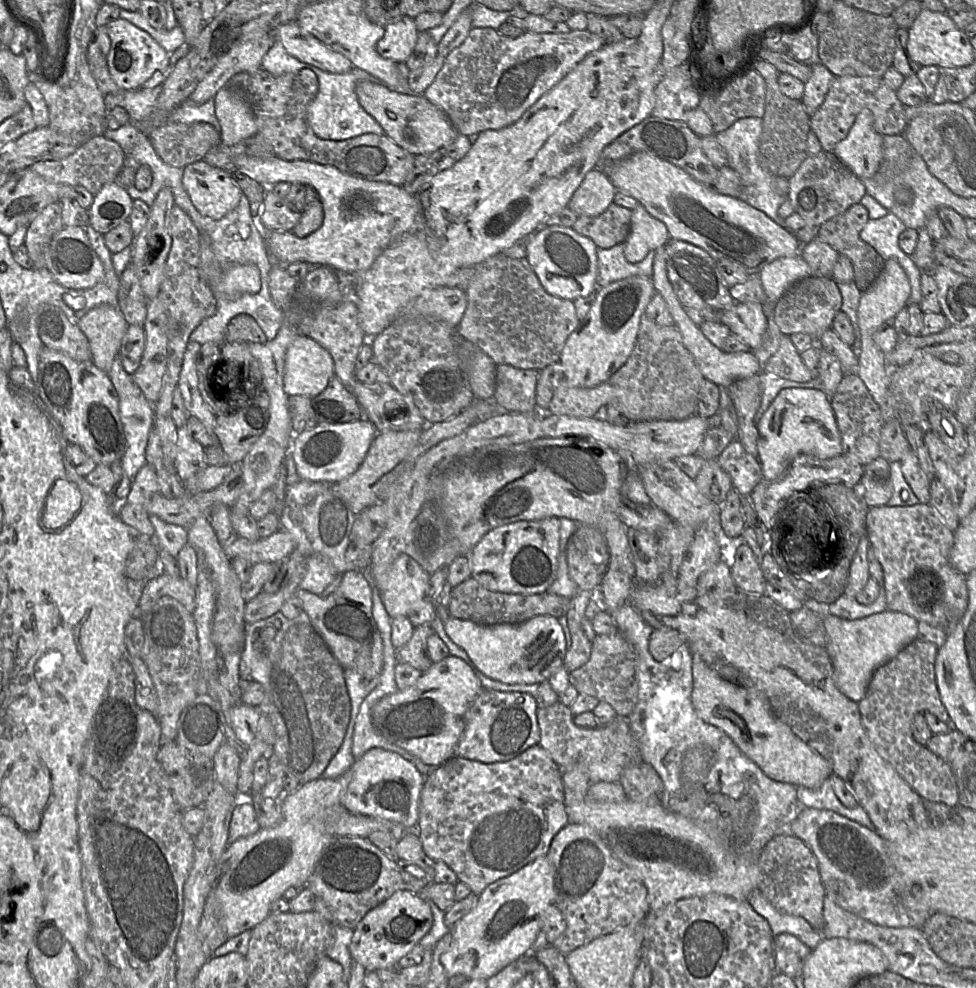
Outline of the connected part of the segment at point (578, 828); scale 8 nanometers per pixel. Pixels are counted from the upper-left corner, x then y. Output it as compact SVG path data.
M568 823L553 838L547 856L554 870L554 904L561 910L566 922L563 933L550 945L563 955L600 936L643 921L649 913L647 889L641 877L612 853L590 826Z

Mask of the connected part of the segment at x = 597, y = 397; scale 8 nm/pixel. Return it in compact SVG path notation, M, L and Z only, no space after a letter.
M644 314L627 362L608 380L593 388L573 387L562 380L555 389L548 411L554 415L592 418L600 407L617 402L631 422L676 421L672 418L672 410L681 402L698 397L704 380L694 357L684 346L677 326L659 326Z

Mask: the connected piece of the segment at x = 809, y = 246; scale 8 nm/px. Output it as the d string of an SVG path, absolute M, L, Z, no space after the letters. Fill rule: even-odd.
M819 237L802 244L799 254L810 266L815 277L832 277L833 267L840 255Z

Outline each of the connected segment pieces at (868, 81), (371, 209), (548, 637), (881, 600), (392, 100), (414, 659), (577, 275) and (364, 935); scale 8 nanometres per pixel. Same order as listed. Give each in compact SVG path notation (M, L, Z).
M835 76L819 109L810 118L810 130L815 133L822 150L831 152L837 143L845 139L857 116L869 111L873 116L874 128L882 135L901 135L907 127L904 105L896 91L883 78L870 76Z
M242 155L234 161L232 170L249 176L266 188L273 187L280 182L300 183L313 187L319 195L324 210L324 221L318 230L306 237L297 237L292 232L267 232L265 234L265 243L274 263L288 266L296 262L306 262L310 266L328 266L339 273L365 272L386 248L403 234L417 229L417 216L420 211L418 198L401 185L349 176L331 165L306 160L284 160L277 156L263 159Z
M550 615L535 616L517 624L494 626L451 616L444 630L485 676L506 684L542 683L563 665L567 652L563 628L558 619Z
M884 584L879 587L879 595L872 604L862 605L857 602L856 597L843 594L828 605L827 614L846 620L857 620L887 610Z
M367 80L359 81L355 92L360 105L381 125L383 134L411 154L435 152L453 143L459 134L446 113L421 94L398 93Z
M423 624L415 628L410 641L397 651L397 662L407 663L422 673L434 664L429 656L428 638L433 633L431 624Z
M563 226L541 227L529 236L525 258L549 294L574 301L598 289L598 248L590 238Z
M399 890L387 900L370 910L354 929L349 951L354 962L365 967L367 972L377 971L396 964L429 932L433 925L433 914L428 902L419 894Z

